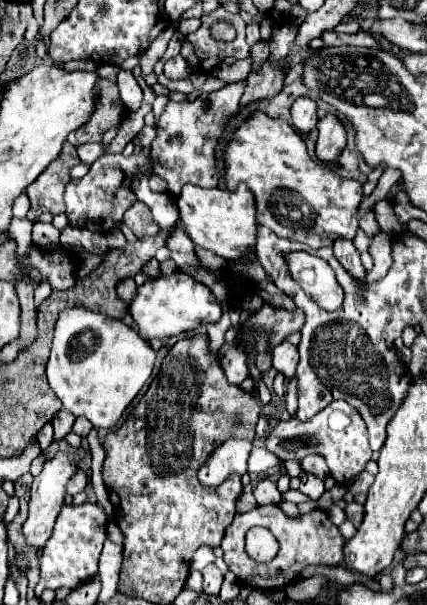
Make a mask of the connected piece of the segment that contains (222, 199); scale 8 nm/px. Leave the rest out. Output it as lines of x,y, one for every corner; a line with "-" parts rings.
184,185
176,199
180,209
180,223
188,237
202,249
208,249
224,259
242,259
256,249
258,223
254,195
246,185
238,185
236,191
226,189
200,189
196,185

